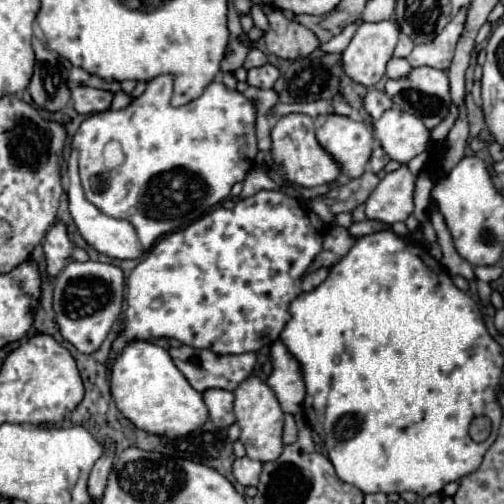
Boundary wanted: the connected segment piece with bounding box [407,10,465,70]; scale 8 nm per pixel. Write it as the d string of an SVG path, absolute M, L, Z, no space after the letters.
M461 10L433 42L415 46L413 52L407 56L407 62L413 68L421 68L421 66L431 66L439 70L449 68L453 60L455 44L463 32L463 24L465 24L465 10Z

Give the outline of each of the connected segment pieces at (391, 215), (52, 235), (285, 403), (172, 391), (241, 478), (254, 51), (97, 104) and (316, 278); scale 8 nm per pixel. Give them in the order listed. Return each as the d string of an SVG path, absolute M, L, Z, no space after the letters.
M405 166L389 172L365 202L367 218L383 224L407 220L413 214L413 184L415 176Z
M55 224L45 240L45 256L47 256L47 270L49 274L57 276L65 264L71 260L87 260L87 252L77 248L71 238L67 236L67 228L63 224Z
M277 340L271 346L271 360L273 360L273 372L267 378L267 386L275 392L283 412L289 412L289 414L301 412L301 404L305 398L301 370L295 358L287 354L287 348L283 346L281 340Z
M135 340L119 352L111 366L111 396L125 418L137 428L157 436L179 438L207 422L203 396L191 388L187 378L173 364L169 352L151 342Z
M247 456L235 458L233 462L233 476L239 484L243 486L257 486L259 484L259 474L261 474L261 462L251 460Z
M251 48L243 66L249 70L249 68L255 68L255 66L263 66L263 64L267 64L267 56L259 48Z
M77 86L71 90L73 98L73 108L79 114L93 114L93 112L103 112L109 108L113 96L105 90L95 90L89 86Z
M319 268L319 270L311 272L311 274L303 280L303 292L311 292L313 288L317 288L317 286L327 278L327 274L329 274L327 268Z

